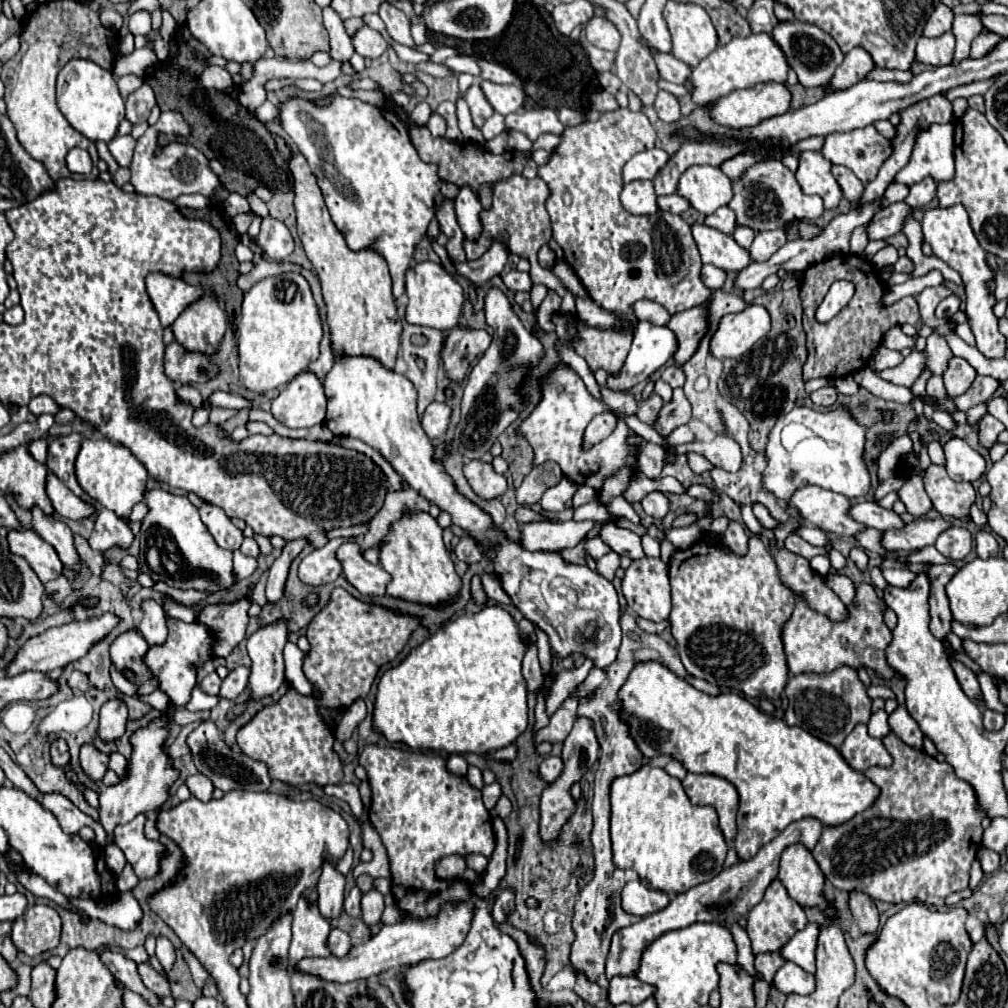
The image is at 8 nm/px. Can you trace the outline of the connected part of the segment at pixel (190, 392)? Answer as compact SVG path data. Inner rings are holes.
M177 385L177 397L179 397L179 401L193 405L195 409L203 405L203 399L201 399L201 395L199 395L199 391L197 391L195 387L187 387L187 385Z

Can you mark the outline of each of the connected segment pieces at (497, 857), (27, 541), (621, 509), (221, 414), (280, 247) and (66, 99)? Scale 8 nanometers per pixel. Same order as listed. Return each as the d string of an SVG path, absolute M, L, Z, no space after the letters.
M493 819L493 829L495 829L495 835L497 835L497 847L489 859L489 865L487 865L487 875L485 875L485 881L483 883L473 883L473 891L481 897L489 895L495 891L495 887L499 885L501 877L505 875L505 859L507 859L507 831L505 831L505 825L501 819Z
M9 529L7 543L13 555L23 557L31 569L37 573L37 577L47 583L51 579L57 579L63 571L63 565L51 545L47 545L35 531L29 529Z
M617 497L607 509L611 515L627 515L627 519L631 519L635 525L639 525L639 515L633 511L633 507L623 497Z
M209 407L209 421L215 425L225 423L227 419L235 417L239 411L237 409L223 409L223 407Z
M273 217L261 219L259 243L261 243L265 255L273 261L285 261L293 253L293 237L291 237L289 229Z
M71 59L57 77L57 105L65 119L87 139L109 143L117 135L117 127L125 117L123 97L119 95L117 83L111 71L101 69L87 59Z

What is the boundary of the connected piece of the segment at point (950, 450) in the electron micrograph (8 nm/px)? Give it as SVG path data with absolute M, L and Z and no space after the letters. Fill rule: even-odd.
M951 437L945 445L945 469L953 481L977 481L985 473L985 459L961 437Z

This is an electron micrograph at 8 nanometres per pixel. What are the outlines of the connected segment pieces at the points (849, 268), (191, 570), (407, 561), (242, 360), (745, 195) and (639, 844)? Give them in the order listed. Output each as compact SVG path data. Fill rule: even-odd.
M829 257L821 263L811 265L803 273L801 281L801 297L803 297L803 313L805 313L805 333L807 333L807 349L809 357L803 367L803 379L815 379L815 377L843 377L859 371L861 367L869 365L871 355L881 345L883 335L897 325L911 323L915 325L919 321L919 305L915 297L903 297L899 303L883 305L881 299L885 295L885 285L879 281L879 273L875 275L871 261L865 257ZM847 279L855 285L855 295L847 307L839 311L831 321L819 323L815 319L815 311L819 303L823 301L827 289L833 281Z
M147 489L145 503L149 513L141 521L141 571L153 581L165 581L175 589L199 589L217 593L229 589L235 583L231 551L221 549L203 521L199 519L197 507L187 497L175 497L163 489ZM147 553L159 553L159 567L149 567Z
M407 511L399 521L391 523L391 533L379 543L379 565L391 575L387 593L411 599L415 603L437 605L457 597L461 577L453 569L453 561L443 543L443 529L437 519L425 511Z
M281 273L255 283L243 295L237 331L241 383L257 393L283 387L319 357L321 337L323 329L315 299L309 283L299 273Z
M757 161L749 167L739 179L733 179L733 199L729 201L729 209L735 211L737 225L751 227L753 231L767 229L785 229L791 221L813 221L823 215L823 199L815 195L805 195L793 171L789 171L781 161Z
M649 765L611 783L611 841L617 867L635 869L653 889L665 893L683 893L709 881L723 871L727 855L715 807L693 805L679 779Z

